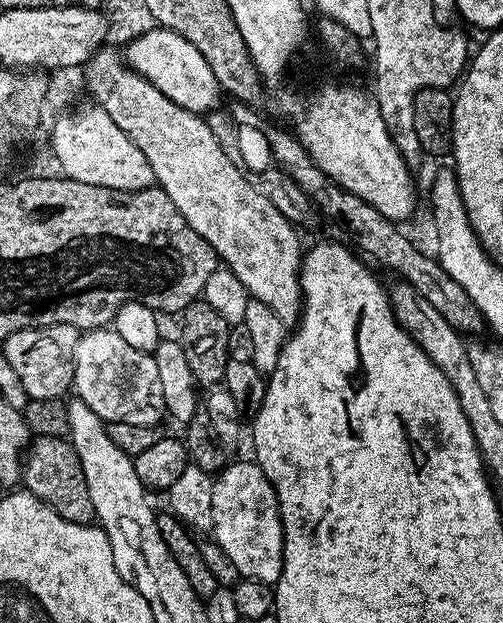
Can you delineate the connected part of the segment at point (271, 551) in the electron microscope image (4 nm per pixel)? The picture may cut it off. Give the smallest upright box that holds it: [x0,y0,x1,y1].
[211,460,283,587]

